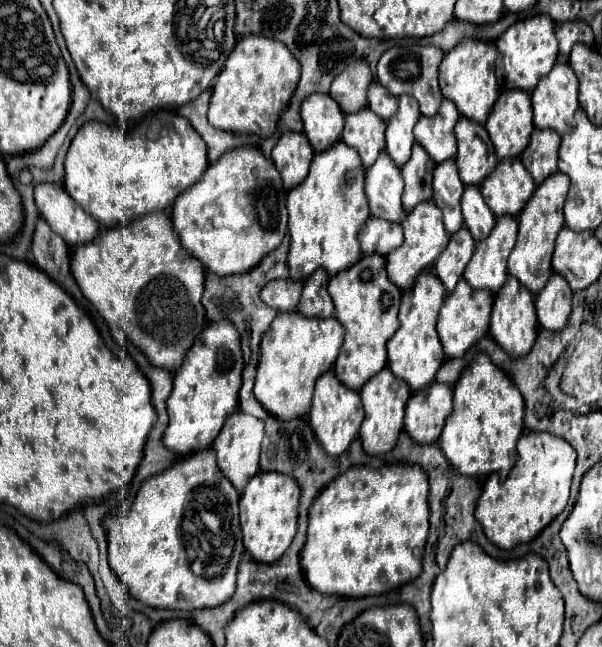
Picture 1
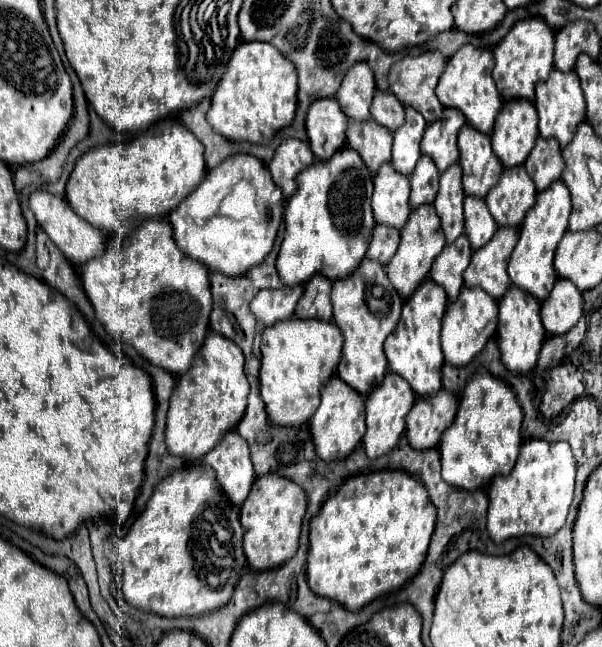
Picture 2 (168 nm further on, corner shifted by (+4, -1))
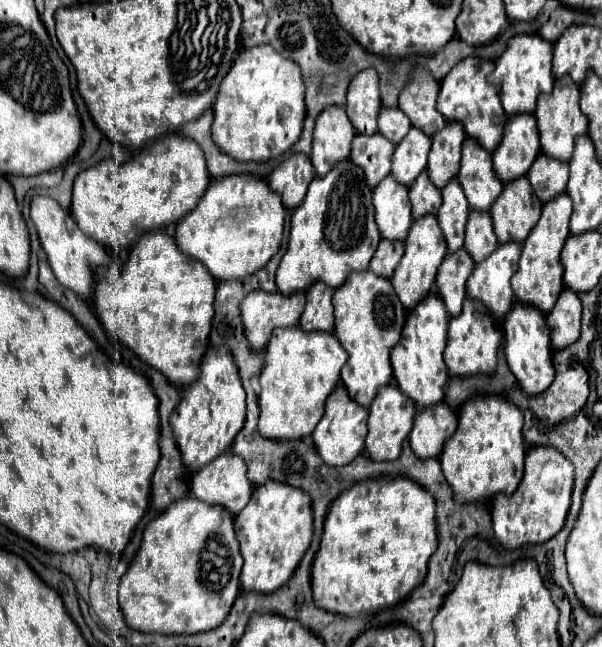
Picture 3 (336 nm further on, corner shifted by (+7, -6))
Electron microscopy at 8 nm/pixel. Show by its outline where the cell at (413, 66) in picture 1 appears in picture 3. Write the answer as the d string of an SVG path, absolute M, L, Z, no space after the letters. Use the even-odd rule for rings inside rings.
M414 69L412 81L404 87L398 99L398 107L410 117L412 125L424 135L432 137L448 123L436 109L438 81L424 69Z

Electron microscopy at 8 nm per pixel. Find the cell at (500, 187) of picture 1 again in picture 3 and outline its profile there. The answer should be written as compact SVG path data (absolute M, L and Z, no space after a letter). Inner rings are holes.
M528 177L514 179L504 185L504 193L490 209L494 221L494 233L500 243L516 241L524 243L524 237L532 231L532 225L540 219L542 203L532 193Z

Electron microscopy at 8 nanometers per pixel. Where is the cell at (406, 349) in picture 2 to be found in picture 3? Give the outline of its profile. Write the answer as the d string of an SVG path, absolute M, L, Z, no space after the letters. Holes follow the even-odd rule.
M430 293L426 299L416 305L408 317L402 331L402 337L398 345L392 349L392 367L396 383L412 401L416 401L416 407L426 409L432 405L438 405L444 399L444 389L448 381L448 369L444 365L442 353L446 349L446 335L448 335L448 311L444 309L444 301Z

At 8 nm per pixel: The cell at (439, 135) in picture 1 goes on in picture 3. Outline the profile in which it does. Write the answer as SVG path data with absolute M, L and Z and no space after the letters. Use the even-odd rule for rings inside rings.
M450 121L440 133L432 137L432 149L428 159L428 177L438 187L444 189L448 181L460 171L460 149L466 139L466 131L460 123Z

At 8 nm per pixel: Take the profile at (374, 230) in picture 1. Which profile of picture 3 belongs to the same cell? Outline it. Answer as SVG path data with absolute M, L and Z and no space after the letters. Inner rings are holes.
M382 239L372 261L370 261L370 271L374 271L380 277L392 277L392 273L396 271L396 265L400 263L404 255L404 243L402 241L388 241Z

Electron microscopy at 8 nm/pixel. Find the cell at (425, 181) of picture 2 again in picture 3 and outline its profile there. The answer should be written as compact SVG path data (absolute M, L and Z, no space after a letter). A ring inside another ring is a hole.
M426 171L410 185L410 201L412 201L414 219L438 213L442 205L442 195L440 195L440 189L432 185Z

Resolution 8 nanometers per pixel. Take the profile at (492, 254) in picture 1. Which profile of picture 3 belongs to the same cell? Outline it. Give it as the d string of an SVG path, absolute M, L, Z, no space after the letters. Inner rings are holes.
M512 241L502 243L488 259L478 263L472 277L468 277L468 297L484 303L498 319L504 319L514 305L510 277L516 273L518 259L520 245Z

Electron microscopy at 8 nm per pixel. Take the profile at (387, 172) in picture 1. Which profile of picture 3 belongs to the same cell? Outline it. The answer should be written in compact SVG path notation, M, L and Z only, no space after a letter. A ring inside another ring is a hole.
M392 175L384 177L384 181L374 189L374 207L380 235L390 241L404 241L412 227L408 187L400 185Z

